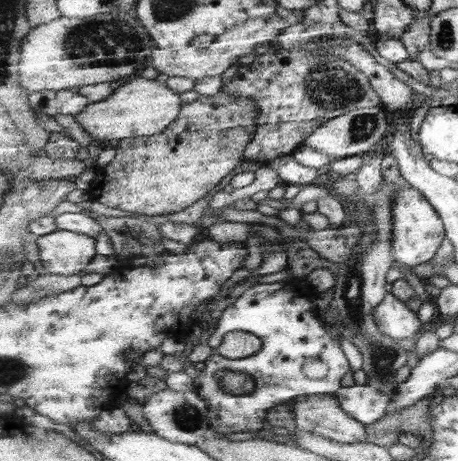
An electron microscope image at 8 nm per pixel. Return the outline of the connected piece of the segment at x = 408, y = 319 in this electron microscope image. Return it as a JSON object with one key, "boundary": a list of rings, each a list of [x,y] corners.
{"boundary":[[[390,293],[373,313],[381,332],[396,339],[417,338],[430,325],[423,326],[417,312],[410,309],[405,302]]]}

